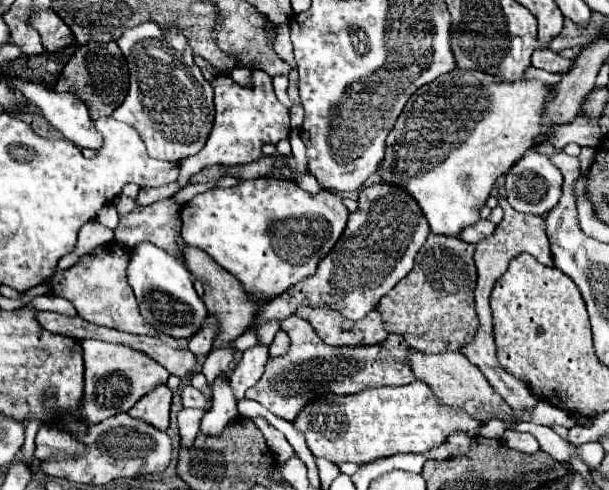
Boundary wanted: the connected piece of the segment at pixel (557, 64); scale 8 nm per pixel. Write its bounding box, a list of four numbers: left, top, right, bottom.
[531,49,571,73]

